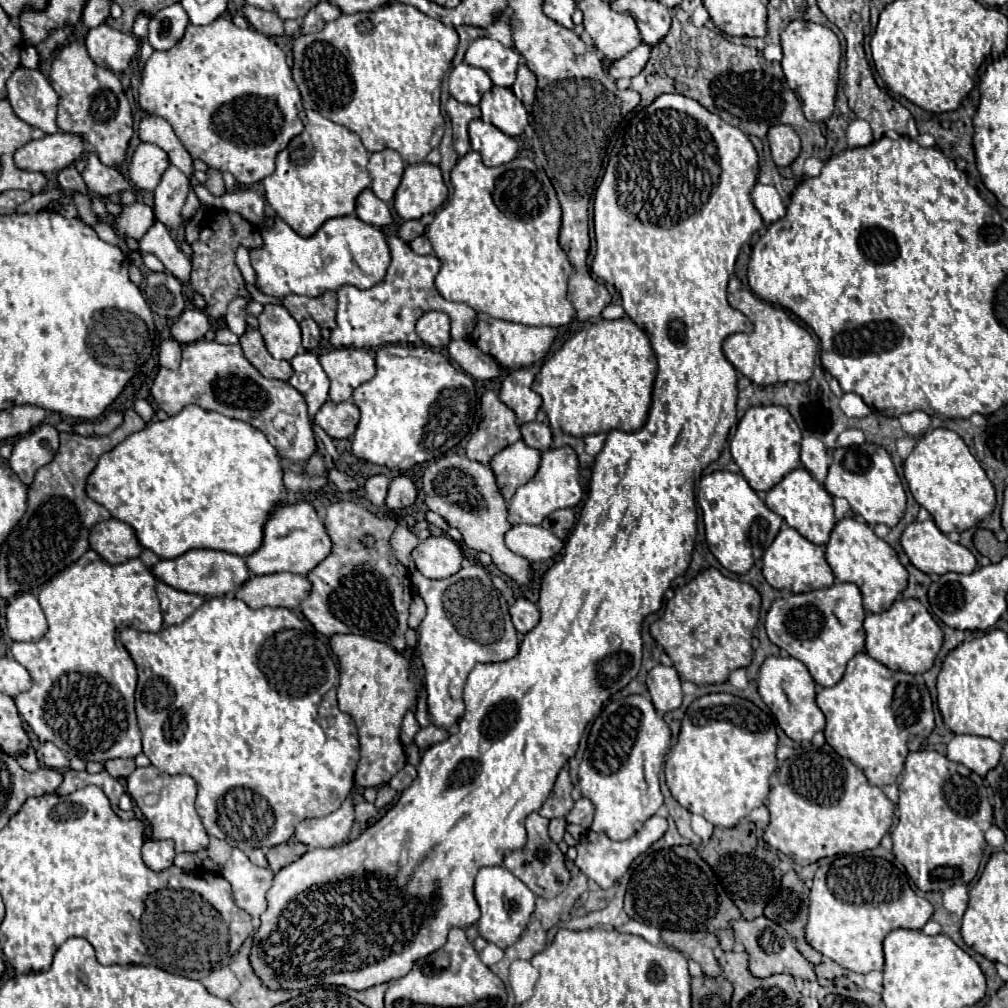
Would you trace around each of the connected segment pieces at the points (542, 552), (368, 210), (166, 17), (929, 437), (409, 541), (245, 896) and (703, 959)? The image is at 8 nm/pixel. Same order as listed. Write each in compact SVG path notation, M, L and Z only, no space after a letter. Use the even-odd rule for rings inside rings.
M517 524L505 536L507 548L531 562L541 562L557 556L563 548L563 540L559 540L553 532L547 532L543 526Z
M371 188L363 190L363 192L357 196L355 216L357 216L359 220L363 220L363 222L367 222L367 224L371 224L371 226L379 226L379 228L393 222L389 206L387 206L383 200L379 200L379 198L371 192Z
M171 4L167 8L161 8L155 16L149 18L147 42L155 50L169 50L183 38L187 24L189 18L181 4Z
M947 428L929 430L905 460L905 480L919 506L931 512L941 532L965 532L995 508L995 490L983 466L969 452L963 438Z
M399 524L389 540L391 544L391 552L395 556L395 560L399 560L399 564L403 564L409 572L415 570L415 564L411 560L411 550L419 544L419 538L403 524Z
M233 848L231 858L223 864L221 876L233 886L235 902L245 912L249 912L257 922L259 916L267 908L265 894L267 894L267 890L271 888L271 882L273 882L271 870L255 866L245 856L245 852L241 852L239 848Z
M661 930L661 940L667 946L677 948L679 952L687 954L691 960L695 960L703 972L711 978L721 976L719 962L713 956L713 950L719 946L719 940L711 932L671 932Z

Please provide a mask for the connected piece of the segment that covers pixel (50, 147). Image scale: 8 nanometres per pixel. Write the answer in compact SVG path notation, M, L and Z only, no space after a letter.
M55 132L41 140L31 140L15 152L15 162L29 172L59 172L83 156L83 136Z

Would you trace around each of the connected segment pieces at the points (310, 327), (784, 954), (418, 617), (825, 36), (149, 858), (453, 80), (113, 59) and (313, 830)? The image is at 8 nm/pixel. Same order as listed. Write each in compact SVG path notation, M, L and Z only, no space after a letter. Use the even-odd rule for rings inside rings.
M311 318L301 320L301 332L303 332L303 348L305 350L315 350L321 342L321 330L315 324L315 320L311 320Z
M759 916L755 920L735 920L733 922L733 932L735 938L745 946L749 954L749 970L757 978L767 978L773 974L791 974L793 978L801 980L815 980L815 970L813 964L795 948L793 938L773 920Z
M413 596L411 608L409 608L409 628L417 630L423 618L425 618L425 602L421 600L421 596Z
M793 20L781 32L783 46L783 74L789 88L799 96L803 114L811 122L825 122L833 114L835 108L835 92L839 82L839 60L841 60L841 44L835 32L823 24Z
M147 840L143 844L143 862L151 870L165 870L173 866L175 858L175 848L171 840Z
M461 62L449 74L449 92L463 104L479 104L481 96L493 86L485 70Z
M99 24L89 30L85 46L95 64L119 74L131 64L131 58L139 50L139 40L131 32L119 32L107 24Z
M349 798L341 804L339 810L331 812L329 816L303 820L295 830L295 838L307 844L309 848L331 848L347 842L353 820L355 820L353 798Z

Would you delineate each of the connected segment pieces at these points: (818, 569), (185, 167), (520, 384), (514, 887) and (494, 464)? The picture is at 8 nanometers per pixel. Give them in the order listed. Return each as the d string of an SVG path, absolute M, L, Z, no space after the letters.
M783 526L779 530L777 538L773 540L773 544L765 550L765 554L763 554L763 576L773 588L795 592L795 594L827 588L835 582L833 570L825 560L823 546L809 542L795 528L789 528L789 526Z
M145 114L141 124L139 124L139 138L141 138L141 142L155 144L155 146L163 148L173 166L177 166L187 178L193 176L193 172L195 172L193 158L183 148L181 140L175 136L175 132L167 120L163 120L159 116L147 116Z
M527 368L515 370L505 376L499 398L505 402L517 416L517 424L525 424L535 420L537 410L541 408L541 396L533 392L533 372Z
M491 866L481 868L475 880L475 898L481 908L481 918L477 922L479 934L487 940L497 944L499 948L507 948L517 942L521 932L527 928L527 922L535 908L535 896L533 892L507 868L503 866Z
M523 440L495 454L489 466L497 476L497 484L505 500L509 500L519 486L523 486L535 476L539 462L541 462L541 452L523 444Z

